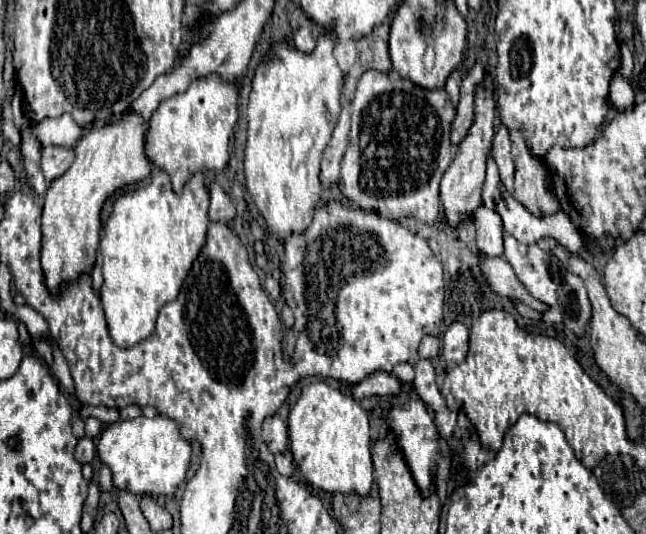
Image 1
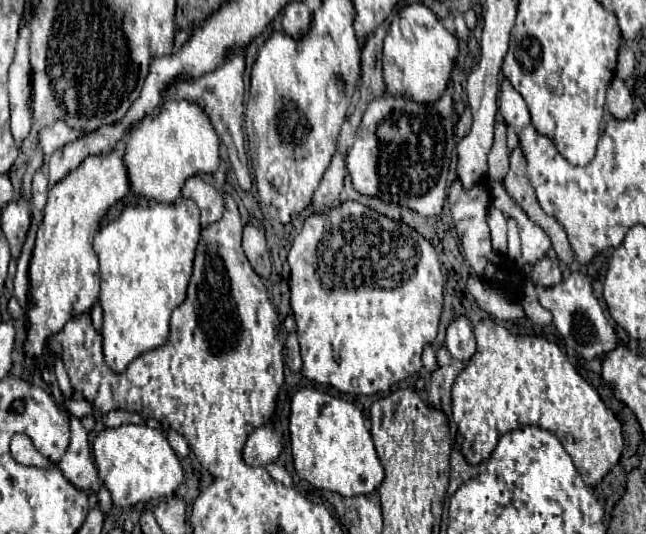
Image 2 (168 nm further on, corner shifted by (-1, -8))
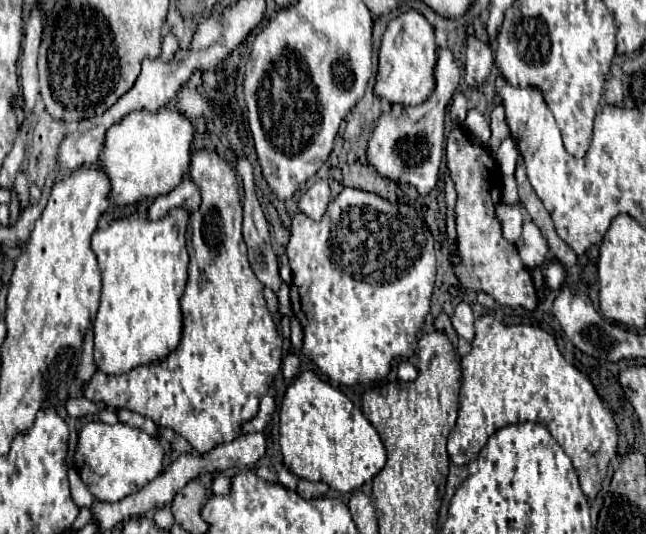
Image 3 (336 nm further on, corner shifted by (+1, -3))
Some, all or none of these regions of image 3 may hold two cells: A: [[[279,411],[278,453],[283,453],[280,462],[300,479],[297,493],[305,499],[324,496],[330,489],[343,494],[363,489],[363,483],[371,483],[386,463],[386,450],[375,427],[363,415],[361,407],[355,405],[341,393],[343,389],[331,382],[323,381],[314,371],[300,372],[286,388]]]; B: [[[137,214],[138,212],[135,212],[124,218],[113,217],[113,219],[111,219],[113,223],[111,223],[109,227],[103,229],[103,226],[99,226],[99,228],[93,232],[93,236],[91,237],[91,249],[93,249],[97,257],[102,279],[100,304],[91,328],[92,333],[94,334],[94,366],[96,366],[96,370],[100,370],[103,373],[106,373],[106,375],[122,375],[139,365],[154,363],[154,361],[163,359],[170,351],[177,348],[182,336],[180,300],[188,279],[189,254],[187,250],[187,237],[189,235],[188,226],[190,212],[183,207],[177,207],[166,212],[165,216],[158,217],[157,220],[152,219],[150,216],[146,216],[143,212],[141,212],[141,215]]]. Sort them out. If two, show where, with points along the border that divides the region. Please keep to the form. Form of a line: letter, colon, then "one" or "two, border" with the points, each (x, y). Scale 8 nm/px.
A: two, border (300, 479), (323, 481), (330, 488)
B: one

